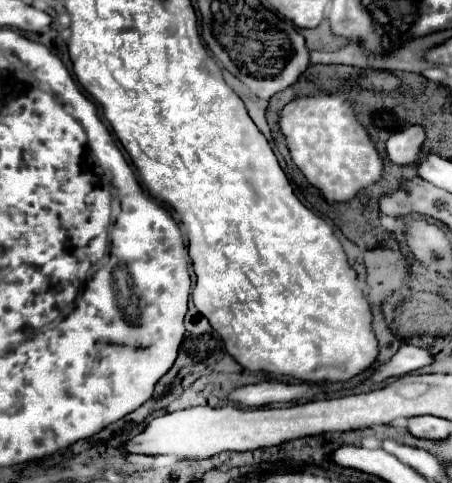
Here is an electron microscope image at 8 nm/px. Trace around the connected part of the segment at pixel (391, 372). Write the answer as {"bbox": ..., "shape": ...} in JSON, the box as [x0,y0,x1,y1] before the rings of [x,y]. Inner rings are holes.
{"bbox":[371,344,433,382],"shape":[[[403,344],[399,348],[399,352],[383,368],[379,368],[375,372],[371,382],[381,382],[381,380],[391,378],[391,376],[405,376],[405,374],[409,374],[413,370],[429,366],[431,360],[433,360],[431,350],[417,348],[417,346],[411,346],[411,344]]]}

